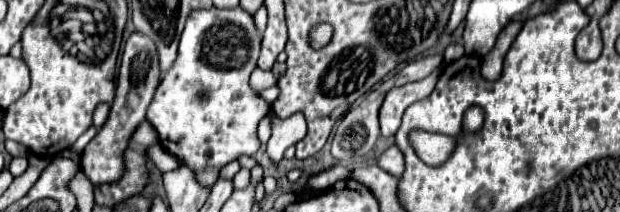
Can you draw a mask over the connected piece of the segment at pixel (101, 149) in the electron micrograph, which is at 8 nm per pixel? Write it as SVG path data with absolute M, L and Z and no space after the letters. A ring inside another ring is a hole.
M131 34L131 38L125 44L119 78L117 78L117 92L115 100L111 104L111 112L103 128L97 132L97 136L87 144L87 148L81 154L81 172L89 178L91 184L113 184L123 178L125 174L125 150L129 146L129 140L139 128L139 124L145 120L147 106L153 100L153 94L159 84L159 58L155 44L149 38L143 38L143 34Z

